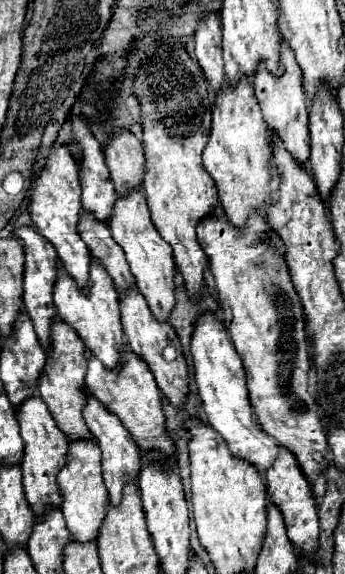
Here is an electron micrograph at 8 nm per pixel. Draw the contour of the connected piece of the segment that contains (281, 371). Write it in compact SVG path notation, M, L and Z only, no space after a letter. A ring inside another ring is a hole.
M258 210L250 214L242 228L232 226L224 214L208 214L200 220L196 234L218 288L224 324L244 364L254 416L262 430L296 456L300 468L312 482L328 466L328 444L316 400L306 386L310 368L306 322L286 264L286 246Z

